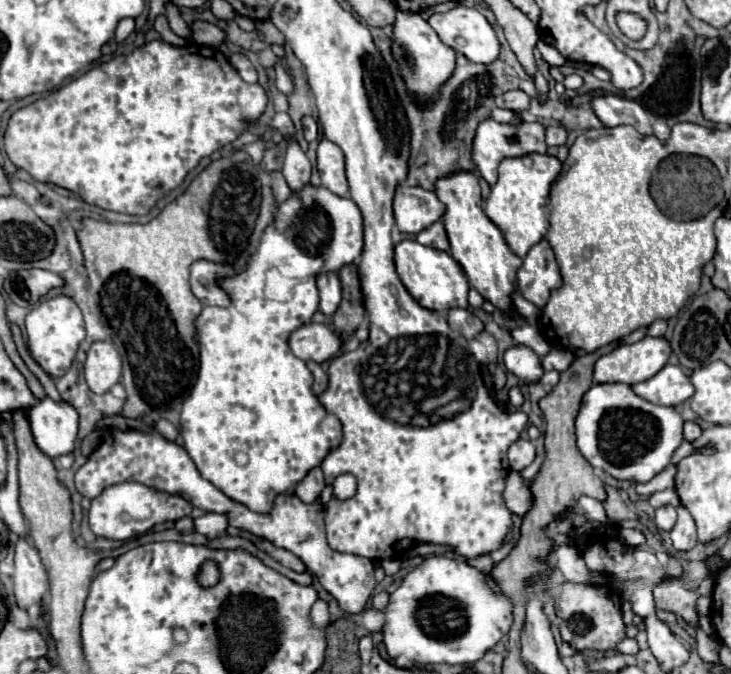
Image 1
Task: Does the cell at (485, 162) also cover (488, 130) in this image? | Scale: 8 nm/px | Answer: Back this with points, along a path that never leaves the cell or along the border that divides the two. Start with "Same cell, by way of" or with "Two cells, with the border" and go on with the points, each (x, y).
Same cell, by way of (477, 155)

